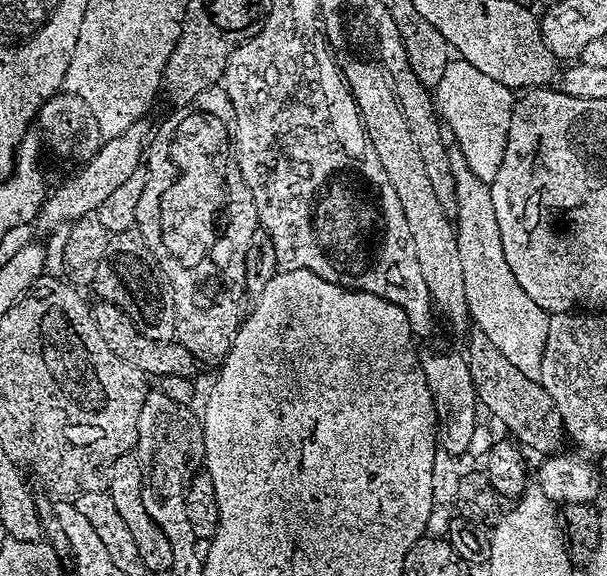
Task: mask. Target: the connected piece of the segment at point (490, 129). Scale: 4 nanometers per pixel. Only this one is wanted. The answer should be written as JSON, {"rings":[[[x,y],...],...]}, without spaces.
{"rings":[[[453,57],[443,69],[443,77],[439,77],[431,94],[442,124],[467,159],[467,165],[471,165],[471,173],[484,183],[492,183],[495,173],[499,173],[499,165],[503,165],[503,153],[507,149],[514,92],[507,85],[495,81],[495,77],[487,77],[487,73],[475,69],[475,65],[466,59]]]}

